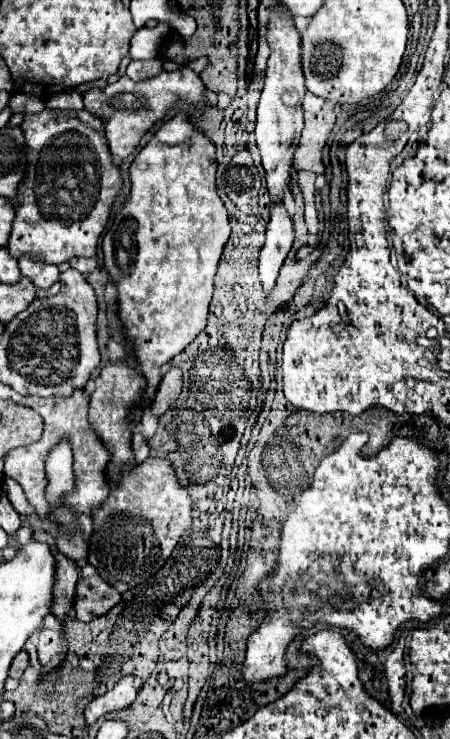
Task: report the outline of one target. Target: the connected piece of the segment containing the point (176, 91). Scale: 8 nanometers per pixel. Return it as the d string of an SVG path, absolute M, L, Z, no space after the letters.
M182 68L176 72L162 72L144 82L132 82L128 76L120 76L118 82L108 84L106 88L90 88L84 94L84 110L102 120L110 152L120 162L132 154L144 132L164 116L176 98L186 98L188 102L194 102L198 108L202 108L202 102L206 100L204 84L194 70Z

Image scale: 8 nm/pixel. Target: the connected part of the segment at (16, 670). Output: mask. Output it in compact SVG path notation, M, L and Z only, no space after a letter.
M20 650L20 652L18 652L18 656L12 660L10 676L12 676L12 678L16 678L16 680L20 680L20 678L22 678L22 674L24 674L24 670L28 668L28 664L30 664L28 652L26 652L26 650Z

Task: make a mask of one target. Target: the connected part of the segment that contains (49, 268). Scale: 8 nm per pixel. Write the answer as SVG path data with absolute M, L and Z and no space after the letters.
M20 256L18 260L22 276L30 278L36 288L50 288L54 282L58 282L58 266L54 264L40 264L40 260L32 260L30 256Z

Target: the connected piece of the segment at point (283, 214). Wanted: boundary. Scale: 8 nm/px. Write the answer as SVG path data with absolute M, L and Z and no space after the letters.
M272 204L272 216L266 230L266 242L262 246L260 264L258 264L264 294L270 294L270 290L274 288L280 268L290 252L292 240L294 240L294 230L292 230L292 218L288 210L282 204Z

